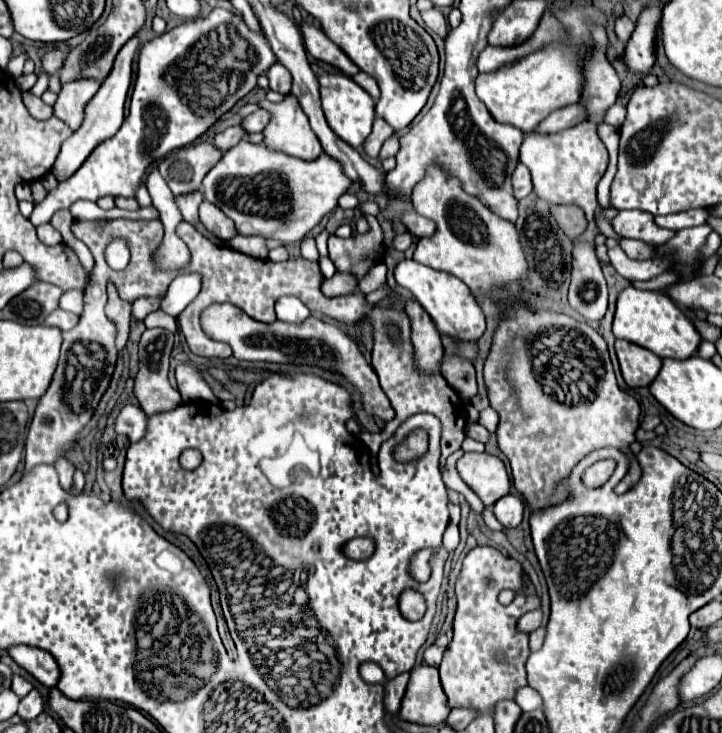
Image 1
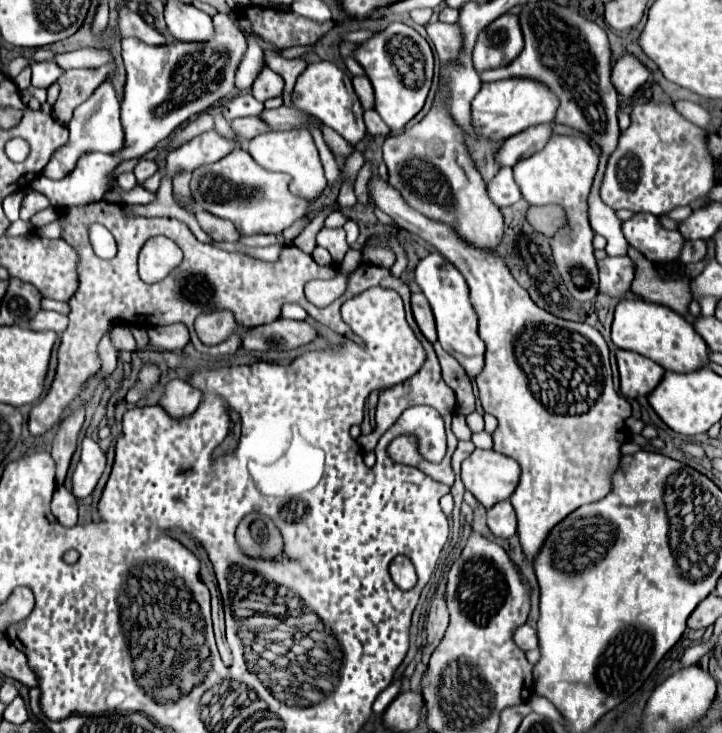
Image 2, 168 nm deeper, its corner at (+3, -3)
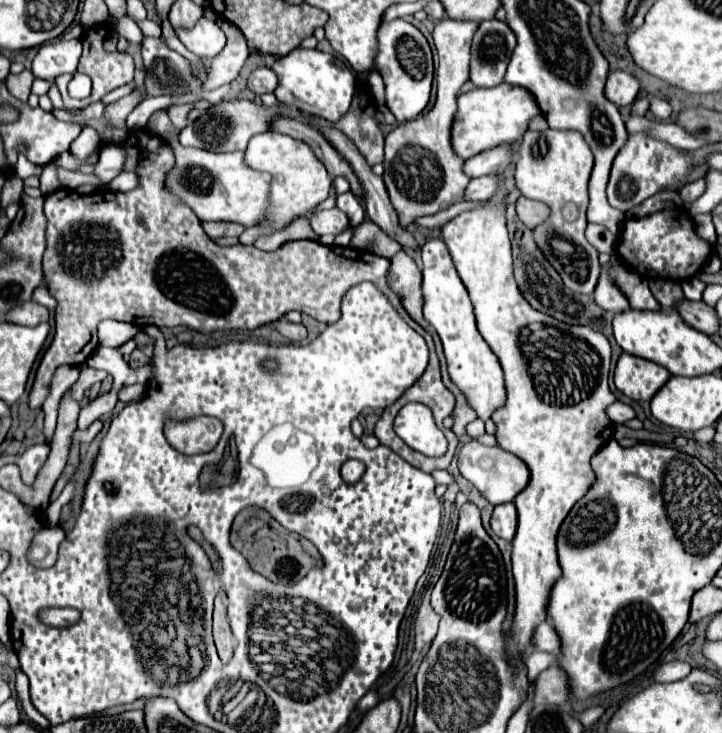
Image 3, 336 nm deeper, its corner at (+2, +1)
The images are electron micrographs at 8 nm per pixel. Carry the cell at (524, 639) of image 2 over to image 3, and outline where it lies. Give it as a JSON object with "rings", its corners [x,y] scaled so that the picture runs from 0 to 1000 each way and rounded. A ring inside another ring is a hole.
{"rings":[[[755,846],[749,849],[741,862],[738,862],[738,881],[744,887],[752,887],[752,889],[771,889],[774,887],[774,870],[769,868],[769,859],[766,854]]]}

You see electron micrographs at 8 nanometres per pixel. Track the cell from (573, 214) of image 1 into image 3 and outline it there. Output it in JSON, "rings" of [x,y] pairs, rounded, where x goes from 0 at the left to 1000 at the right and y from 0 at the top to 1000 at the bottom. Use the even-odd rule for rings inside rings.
{"rings":[[[722,267],[716,273],[716,292],[719,292],[719,297],[727,308],[741,311],[760,297],[760,284],[752,276],[741,276],[741,273],[733,273],[733,270]]]}

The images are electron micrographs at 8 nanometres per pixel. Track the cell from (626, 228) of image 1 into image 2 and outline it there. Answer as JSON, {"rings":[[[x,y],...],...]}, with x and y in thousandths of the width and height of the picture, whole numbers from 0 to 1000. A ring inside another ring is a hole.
{"rings":[[[886,289],[861,306],[861,317],[873,336],[906,360],[936,360],[942,355],[947,325],[939,314],[922,314],[911,295]]]}

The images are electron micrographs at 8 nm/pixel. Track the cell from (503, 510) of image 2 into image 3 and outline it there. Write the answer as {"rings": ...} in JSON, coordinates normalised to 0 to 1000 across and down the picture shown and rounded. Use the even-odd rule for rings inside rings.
{"rings":[[[711,685],[686,690],[683,704],[680,704],[680,720],[691,734],[711,737],[713,720],[716,720],[716,696]]]}

